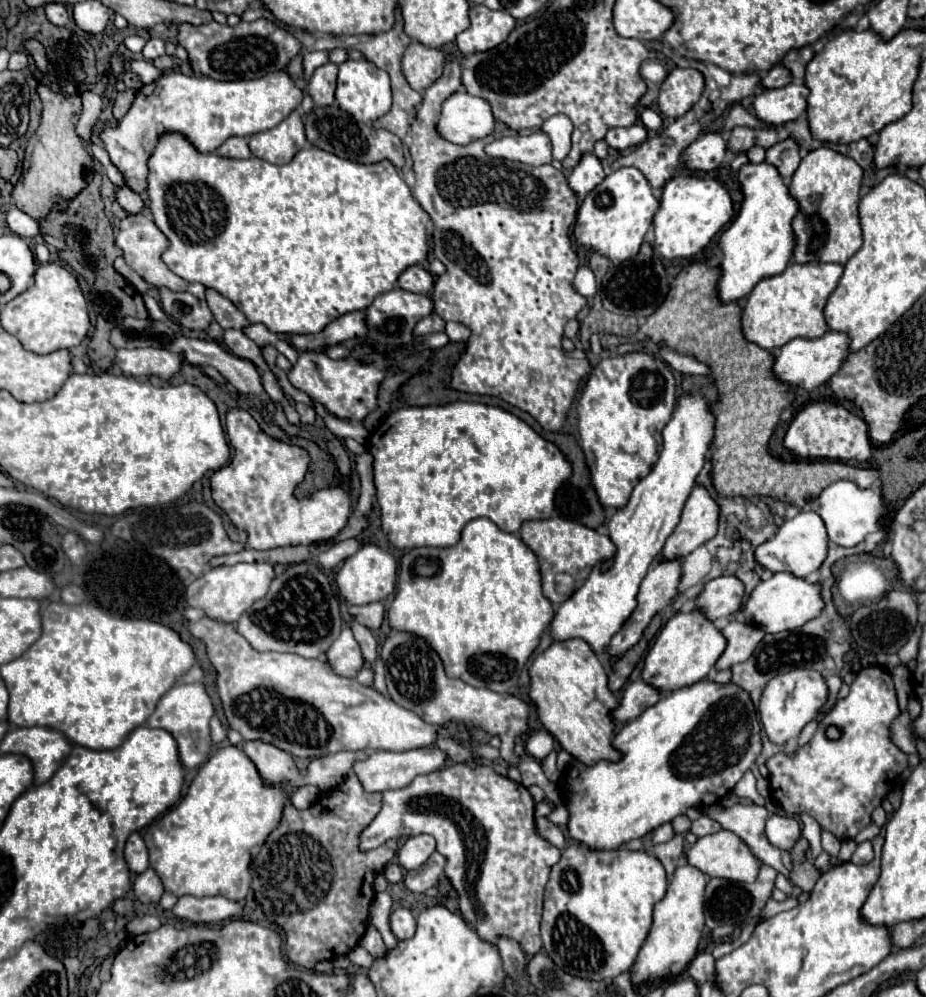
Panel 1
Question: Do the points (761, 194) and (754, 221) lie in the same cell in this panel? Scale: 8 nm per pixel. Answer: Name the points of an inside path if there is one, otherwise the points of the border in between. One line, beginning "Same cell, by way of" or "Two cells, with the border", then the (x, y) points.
Same cell, by way of (751, 216)

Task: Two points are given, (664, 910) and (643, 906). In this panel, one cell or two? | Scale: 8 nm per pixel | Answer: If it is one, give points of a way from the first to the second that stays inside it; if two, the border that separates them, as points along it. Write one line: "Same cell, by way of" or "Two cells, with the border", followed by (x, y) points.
Two cells, with the border (630, 972), (637, 958), (637, 953), (639, 953), (641, 945), (643, 945), (651, 930), (652, 914), (655, 905), (665, 897), (669, 881)

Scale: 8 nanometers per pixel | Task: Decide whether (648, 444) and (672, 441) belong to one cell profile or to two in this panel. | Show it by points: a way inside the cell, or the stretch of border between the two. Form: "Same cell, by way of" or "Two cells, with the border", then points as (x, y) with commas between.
Two cells, with the border (650, 472), (659, 458), (662, 446), (662, 430), (667, 426), (673, 414)

